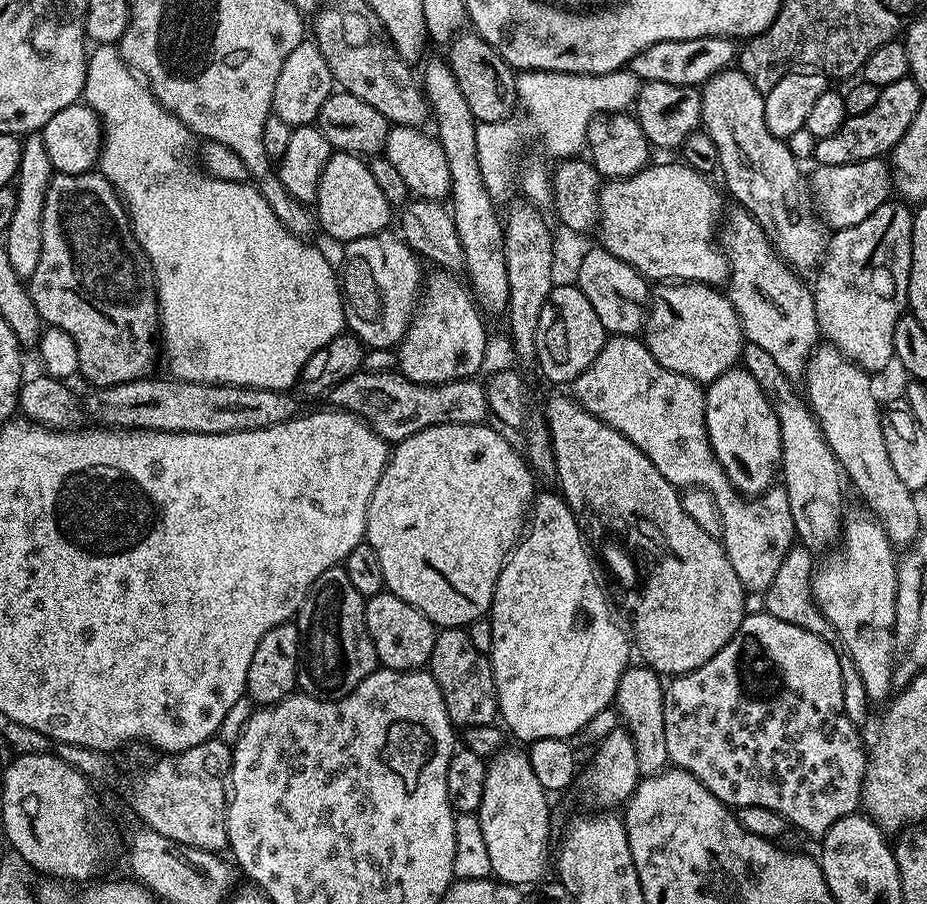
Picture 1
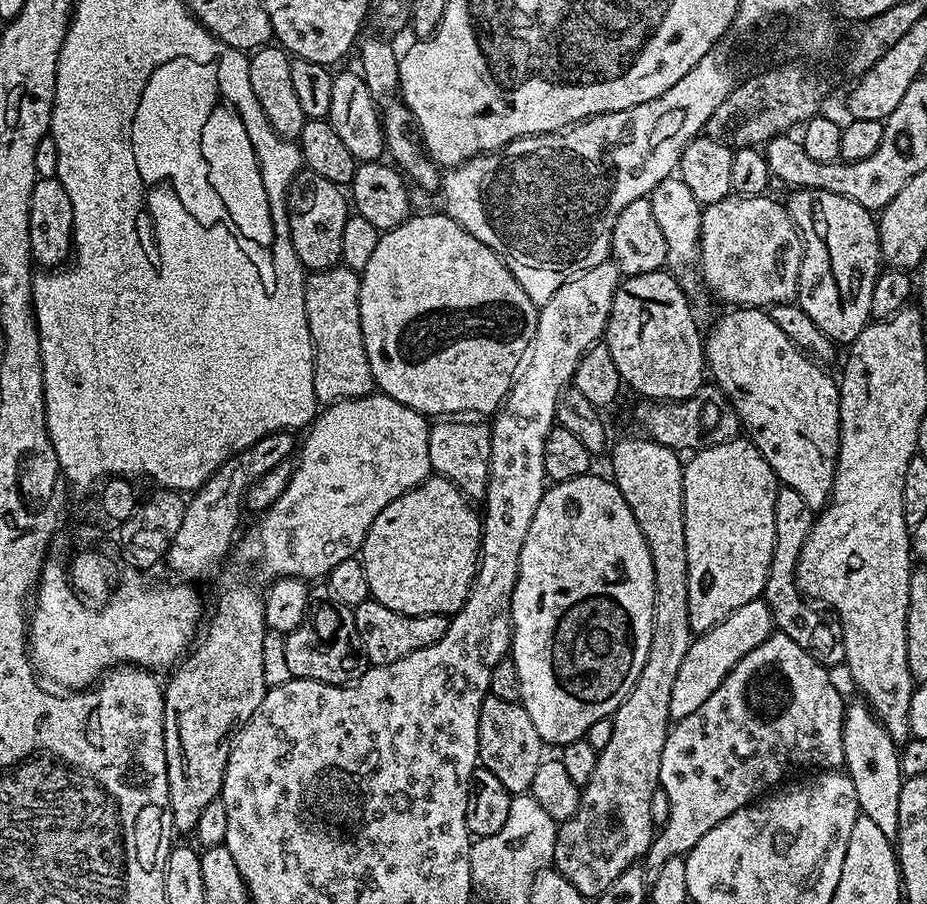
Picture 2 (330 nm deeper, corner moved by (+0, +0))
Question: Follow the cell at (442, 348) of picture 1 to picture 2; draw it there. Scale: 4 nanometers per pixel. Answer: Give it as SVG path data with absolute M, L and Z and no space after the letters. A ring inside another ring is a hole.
M444 418L428 430L430 466L435 475L446 478L469 501L483 501L490 474L490 442L492 434L487 423L471 424L468 418Z

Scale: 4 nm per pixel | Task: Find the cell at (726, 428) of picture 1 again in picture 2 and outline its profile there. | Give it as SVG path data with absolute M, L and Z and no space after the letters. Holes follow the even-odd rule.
M747 438L727 440L718 446L699 449L692 461L684 464L684 529L686 530L686 562L688 563L688 605L690 606L690 626L693 633L707 634L711 628L719 628L726 617L732 616L734 610L746 606L752 600L759 600L764 595L767 572L770 570L771 558L775 546L774 502L778 491L778 481L774 470L762 458L756 445Z

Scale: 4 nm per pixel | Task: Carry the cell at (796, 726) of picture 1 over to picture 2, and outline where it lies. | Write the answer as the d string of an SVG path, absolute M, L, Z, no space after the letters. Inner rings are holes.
M779 630L773 631L766 642L754 646L750 654L743 656L730 669L718 690L714 690L714 694L710 694L694 714L671 725L662 750L659 783L670 802L670 814L668 821L653 835L652 845L642 861L647 884L654 882L658 870L662 870L662 862L684 856L700 841L702 834L710 834L718 822L730 818L730 814L779 785L784 772L791 768L840 770L845 767L843 720L846 700L840 697L827 670L812 656L816 657Z

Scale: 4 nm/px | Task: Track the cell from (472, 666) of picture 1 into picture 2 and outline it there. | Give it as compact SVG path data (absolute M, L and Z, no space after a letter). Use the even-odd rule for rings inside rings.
M495 694L484 697L478 714L478 760L486 770L490 770L490 774L494 774L494 778L498 778L498 782L502 782L502 786L506 786L508 792L524 794L532 787L546 748L523 704L512 700L503 700Z

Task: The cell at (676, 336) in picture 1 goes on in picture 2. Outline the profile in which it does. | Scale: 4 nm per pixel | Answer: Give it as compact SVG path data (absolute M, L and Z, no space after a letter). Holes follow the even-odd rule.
M747 306L728 310L713 326L712 333L709 336L707 333L704 358L707 375L734 406L747 439L756 445L762 458L766 458L777 481L783 487L796 491L806 506L813 510L823 509L832 495L840 449L840 390L834 376L832 380L831 374L823 372L820 369L823 367L813 357L790 342L790 338L774 326L767 311Z

